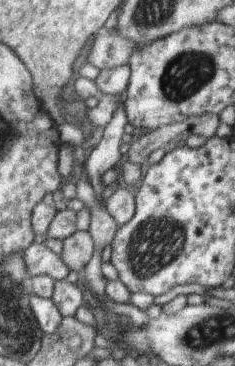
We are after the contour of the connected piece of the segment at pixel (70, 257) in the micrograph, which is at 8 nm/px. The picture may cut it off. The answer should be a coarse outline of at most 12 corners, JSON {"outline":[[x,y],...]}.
{"outline":[[88,231],[63,240],[63,263],[81,273],[93,257]]}

